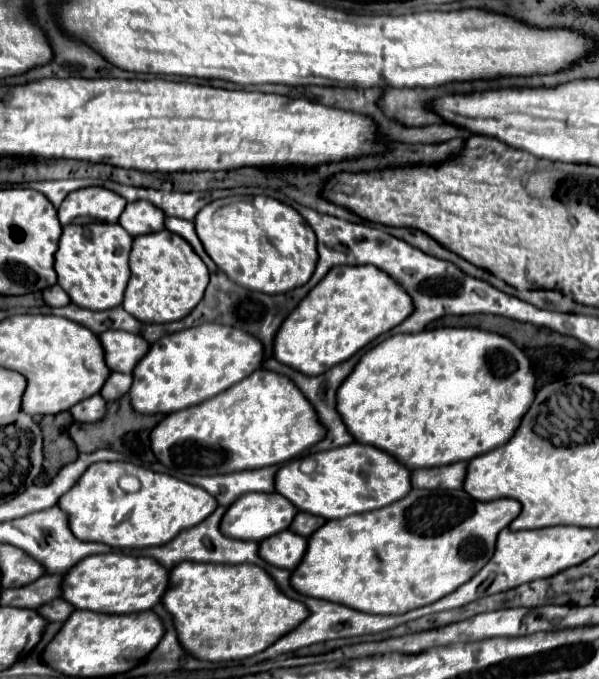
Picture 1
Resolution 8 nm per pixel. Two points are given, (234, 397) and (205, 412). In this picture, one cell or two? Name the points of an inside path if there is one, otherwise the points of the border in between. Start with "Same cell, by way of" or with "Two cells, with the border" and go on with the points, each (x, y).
Same cell, by way of (205, 410)

